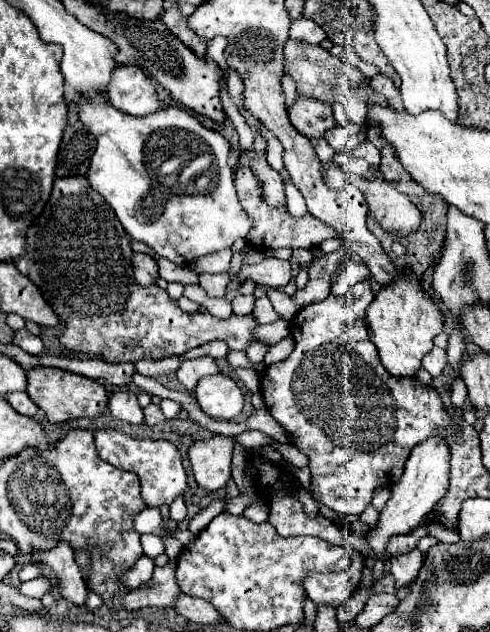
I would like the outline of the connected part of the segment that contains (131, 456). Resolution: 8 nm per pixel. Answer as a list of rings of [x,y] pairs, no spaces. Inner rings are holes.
[[[112,428],[108,430],[98,430],[94,434],[96,440],[96,448],[100,458],[106,458],[106,462],[128,470],[128,472],[136,472],[136,476],[140,478],[140,486],[142,486],[142,500],[146,502],[146,506],[162,506],[162,504],[172,504],[172,500],[182,494],[186,490],[186,472],[182,466],[182,456],[176,450],[174,444],[170,444],[168,440],[136,440],[130,438],[128,434],[116,432]]]

